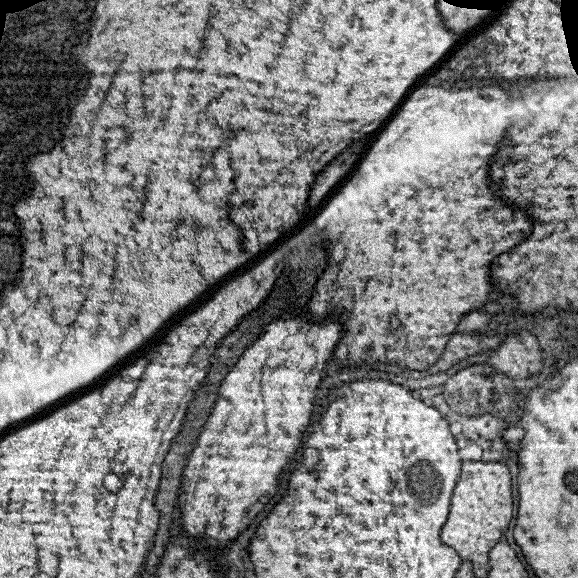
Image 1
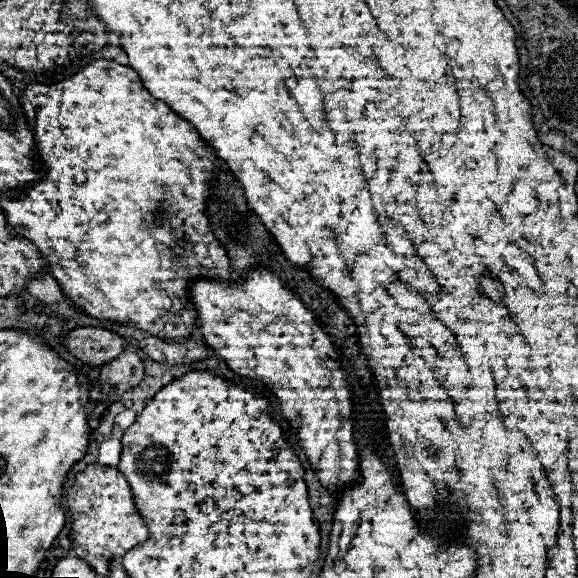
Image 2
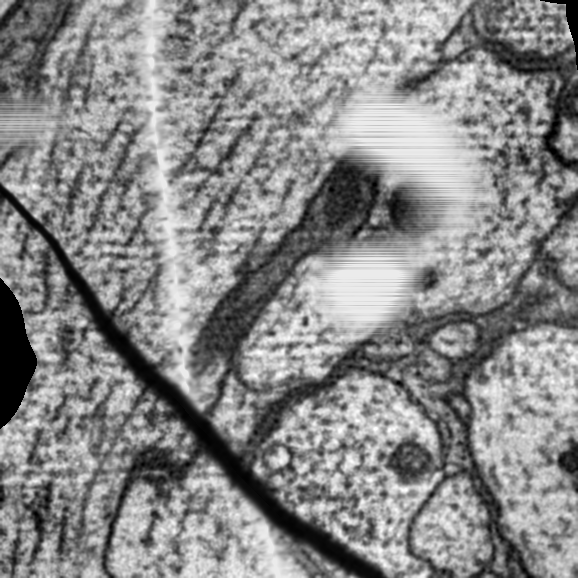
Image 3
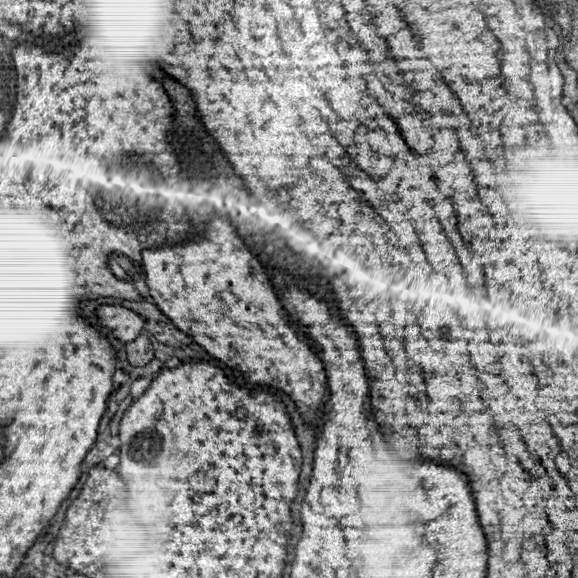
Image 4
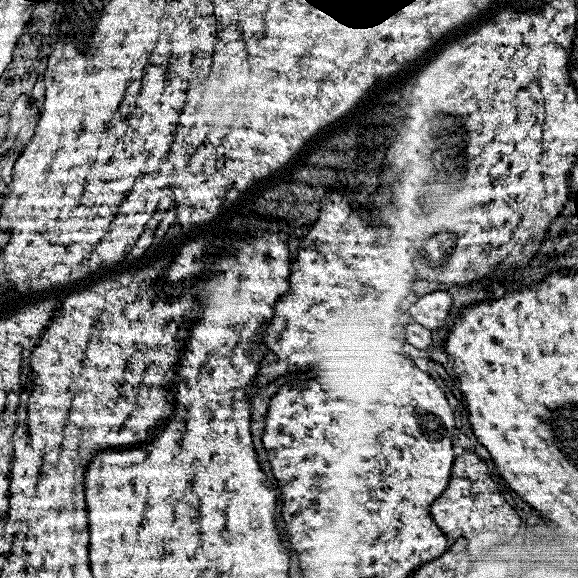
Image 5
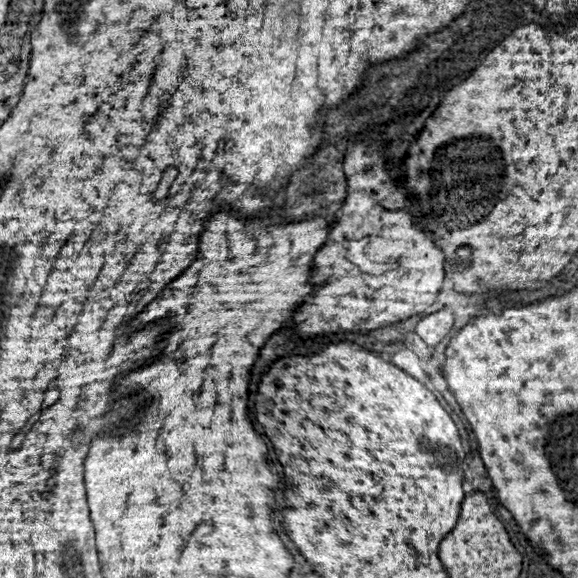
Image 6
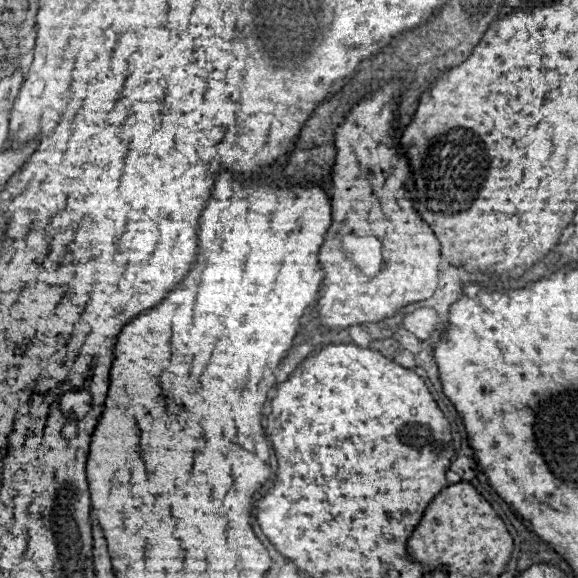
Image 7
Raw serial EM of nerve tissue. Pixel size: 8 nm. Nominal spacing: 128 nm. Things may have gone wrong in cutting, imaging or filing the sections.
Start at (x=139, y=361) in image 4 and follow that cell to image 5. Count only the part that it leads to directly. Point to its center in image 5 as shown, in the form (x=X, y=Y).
(x=418, y=336)

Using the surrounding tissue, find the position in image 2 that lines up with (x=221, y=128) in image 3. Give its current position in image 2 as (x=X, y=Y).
(x=343, y=123)

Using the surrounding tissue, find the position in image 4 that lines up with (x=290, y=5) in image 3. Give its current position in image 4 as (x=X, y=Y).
(x=279, y=10)

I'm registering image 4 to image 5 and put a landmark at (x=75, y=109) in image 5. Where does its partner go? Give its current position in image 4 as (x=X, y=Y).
(x=528, y=77)

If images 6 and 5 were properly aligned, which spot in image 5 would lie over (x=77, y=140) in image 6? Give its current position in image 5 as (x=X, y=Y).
(x=95, y=154)

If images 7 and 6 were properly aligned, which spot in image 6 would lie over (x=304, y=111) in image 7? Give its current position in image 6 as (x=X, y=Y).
(x=307, y=113)

